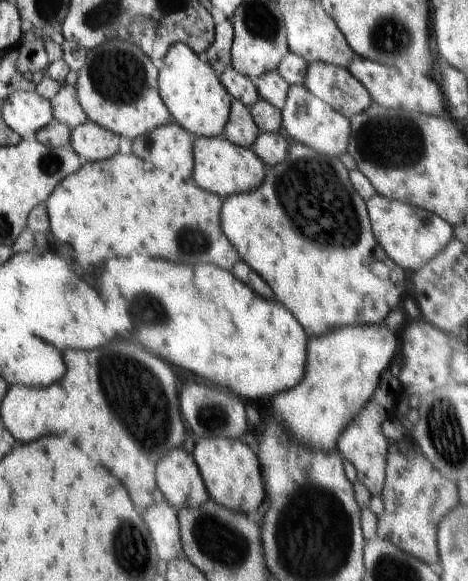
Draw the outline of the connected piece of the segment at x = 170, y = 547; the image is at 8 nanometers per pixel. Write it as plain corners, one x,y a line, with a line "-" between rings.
163,498
156,499
142,515
153,540
158,559
171,561
181,555
181,533
177,509

